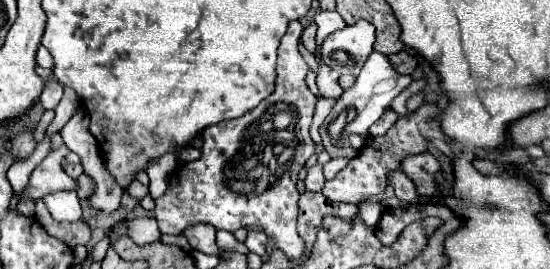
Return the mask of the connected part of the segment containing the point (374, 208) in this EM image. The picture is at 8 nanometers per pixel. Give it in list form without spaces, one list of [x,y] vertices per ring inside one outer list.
[[[364,200],[364,204],[358,204],[358,208],[360,208],[360,216],[362,216],[362,220],[366,222],[366,226],[376,228],[376,224],[378,224],[382,212],[384,212],[384,206],[378,204],[378,202]]]

